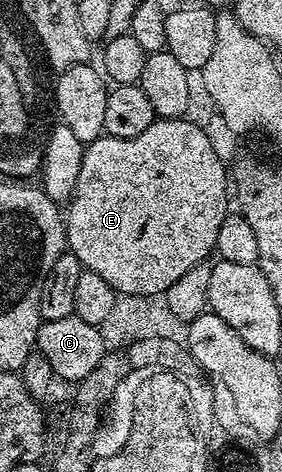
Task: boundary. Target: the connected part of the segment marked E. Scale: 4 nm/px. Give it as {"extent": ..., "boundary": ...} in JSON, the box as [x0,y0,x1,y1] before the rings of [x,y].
{"extent":[65,117,229,296],"boundary":[[[190,117],[181,118],[156,118],[153,124],[149,124],[149,128],[145,128],[145,132],[141,132],[141,136],[133,136],[132,138],[108,138],[106,136],[86,143],[83,148],[83,159],[81,160],[81,172],[77,172],[77,184],[73,188],[69,201],[65,206],[65,225],[67,227],[67,250],[77,256],[77,260],[83,265],[84,270],[92,270],[97,272],[97,276],[101,276],[101,280],[109,280],[109,284],[119,294],[136,294],[137,296],[156,296],[166,295],[169,284],[175,283],[184,272],[189,272],[189,268],[193,268],[199,262],[206,262],[215,254],[215,245],[217,244],[217,231],[221,228],[221,220],[225,220],[225,216],[229,213],[229,170],[225,165],[223,167],[223,158],[215,151],[215,146],[211,143],[211,138],[198,126],[195,122],[190,122]]]}

